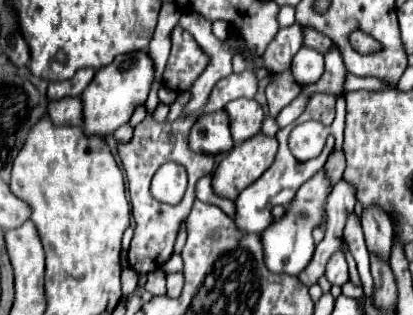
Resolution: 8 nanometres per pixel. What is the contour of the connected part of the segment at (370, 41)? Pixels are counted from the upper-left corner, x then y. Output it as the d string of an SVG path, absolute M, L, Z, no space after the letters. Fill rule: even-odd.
M354 32L354 36L350 36L350 42L354 48L358 48L358 52L378 52L382 48L377 40L363 32Z

